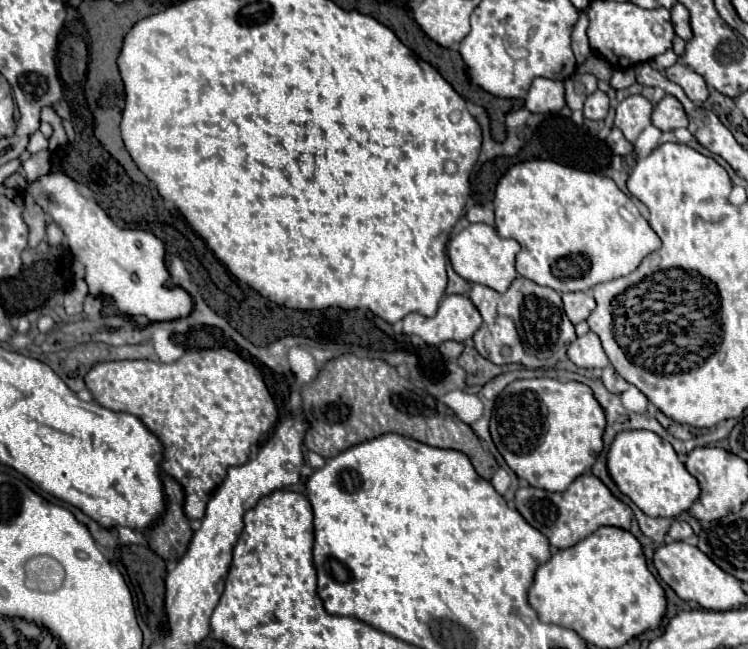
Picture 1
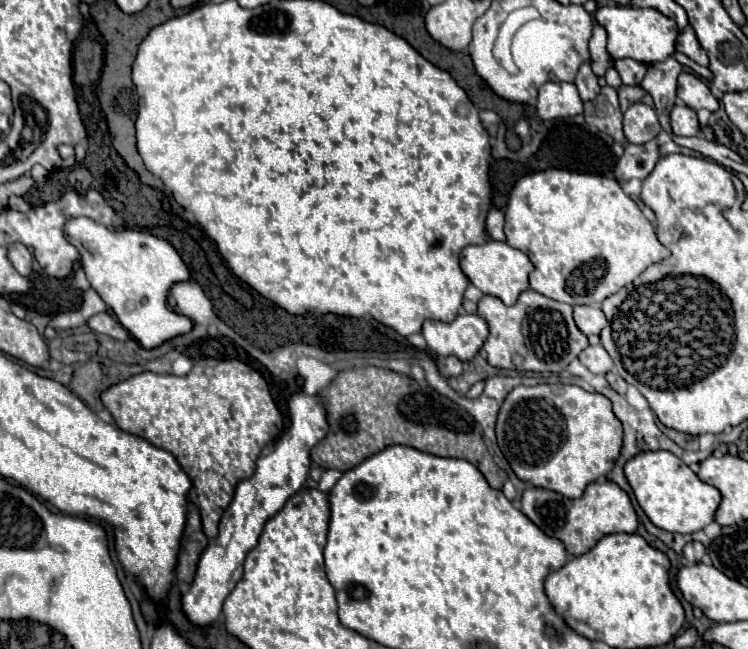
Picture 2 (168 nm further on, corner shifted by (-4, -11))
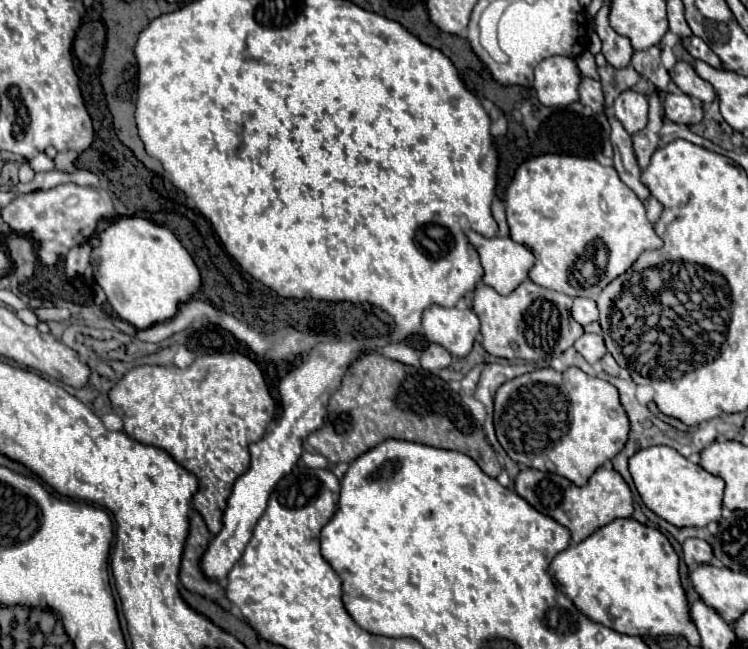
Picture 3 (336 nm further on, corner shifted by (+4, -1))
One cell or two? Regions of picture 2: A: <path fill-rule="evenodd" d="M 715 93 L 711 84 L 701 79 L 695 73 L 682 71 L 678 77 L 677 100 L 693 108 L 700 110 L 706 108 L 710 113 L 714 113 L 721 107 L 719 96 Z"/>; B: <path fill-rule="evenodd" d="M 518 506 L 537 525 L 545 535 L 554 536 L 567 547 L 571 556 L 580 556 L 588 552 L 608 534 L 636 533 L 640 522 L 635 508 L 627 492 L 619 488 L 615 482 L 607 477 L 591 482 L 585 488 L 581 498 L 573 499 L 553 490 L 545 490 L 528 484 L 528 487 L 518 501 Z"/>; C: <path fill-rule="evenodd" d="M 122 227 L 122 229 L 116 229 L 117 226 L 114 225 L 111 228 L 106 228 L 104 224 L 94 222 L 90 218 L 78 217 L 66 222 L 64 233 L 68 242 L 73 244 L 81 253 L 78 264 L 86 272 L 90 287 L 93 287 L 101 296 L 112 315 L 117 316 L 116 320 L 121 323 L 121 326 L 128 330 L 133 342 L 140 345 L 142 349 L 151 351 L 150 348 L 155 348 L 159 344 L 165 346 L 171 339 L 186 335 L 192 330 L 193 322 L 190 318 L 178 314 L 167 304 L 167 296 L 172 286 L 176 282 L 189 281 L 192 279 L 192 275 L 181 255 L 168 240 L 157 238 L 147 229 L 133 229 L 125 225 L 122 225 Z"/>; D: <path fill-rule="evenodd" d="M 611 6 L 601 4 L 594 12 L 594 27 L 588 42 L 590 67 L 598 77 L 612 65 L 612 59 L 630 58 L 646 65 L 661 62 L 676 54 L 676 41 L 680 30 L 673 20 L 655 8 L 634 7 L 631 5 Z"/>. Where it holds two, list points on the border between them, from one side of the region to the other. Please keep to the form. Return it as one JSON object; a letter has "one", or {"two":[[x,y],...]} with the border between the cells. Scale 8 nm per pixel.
{"A":"one","B":"one","C":"one","D":{"two":[[595,22],[605,30],[605,47],[611,59]]}}

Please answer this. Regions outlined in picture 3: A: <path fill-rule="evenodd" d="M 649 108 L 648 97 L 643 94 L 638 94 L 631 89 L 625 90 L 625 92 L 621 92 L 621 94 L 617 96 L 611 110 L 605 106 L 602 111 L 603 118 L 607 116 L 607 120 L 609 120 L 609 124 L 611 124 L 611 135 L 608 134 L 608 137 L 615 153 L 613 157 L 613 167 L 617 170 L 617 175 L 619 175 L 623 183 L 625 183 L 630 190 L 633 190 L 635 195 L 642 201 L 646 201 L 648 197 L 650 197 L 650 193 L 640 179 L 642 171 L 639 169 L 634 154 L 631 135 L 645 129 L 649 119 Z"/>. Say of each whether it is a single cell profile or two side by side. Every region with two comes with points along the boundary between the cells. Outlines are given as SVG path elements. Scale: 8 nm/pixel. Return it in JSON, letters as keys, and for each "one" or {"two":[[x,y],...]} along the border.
{"A":{"two":[[611,110],[622,127],[630,135]]}}

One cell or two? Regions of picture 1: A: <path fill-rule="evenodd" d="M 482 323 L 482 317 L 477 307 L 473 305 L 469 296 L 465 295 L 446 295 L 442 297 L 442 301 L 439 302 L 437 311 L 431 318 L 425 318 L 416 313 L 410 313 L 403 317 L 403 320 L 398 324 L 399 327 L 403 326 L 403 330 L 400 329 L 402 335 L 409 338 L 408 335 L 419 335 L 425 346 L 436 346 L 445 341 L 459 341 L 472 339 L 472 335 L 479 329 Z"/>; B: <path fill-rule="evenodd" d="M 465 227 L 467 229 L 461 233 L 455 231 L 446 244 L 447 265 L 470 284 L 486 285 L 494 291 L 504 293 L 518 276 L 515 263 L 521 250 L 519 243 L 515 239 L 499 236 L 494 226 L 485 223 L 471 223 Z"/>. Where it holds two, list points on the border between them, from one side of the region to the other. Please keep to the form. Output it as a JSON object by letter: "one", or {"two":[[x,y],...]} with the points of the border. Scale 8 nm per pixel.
{"A":"one","B":"one"}

